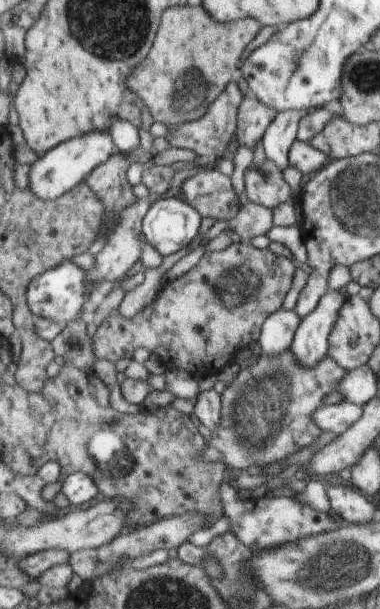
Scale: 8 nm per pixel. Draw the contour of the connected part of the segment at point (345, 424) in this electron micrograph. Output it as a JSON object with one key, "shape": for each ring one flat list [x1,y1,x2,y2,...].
{"shape":[[350,403,321,406,312,415,315,425,322,432,332,432,340,435,362,417,363,407]]}

